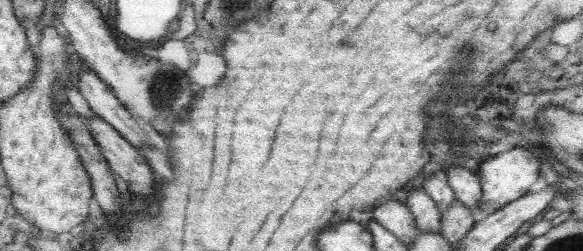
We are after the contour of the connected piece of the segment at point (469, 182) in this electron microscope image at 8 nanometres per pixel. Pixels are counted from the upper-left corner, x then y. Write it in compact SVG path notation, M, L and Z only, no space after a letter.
M454 163L447 164L444 170L447 184L450 186L455 199L474 212L474 209L477 209L477 199L481 194L477 174Z

